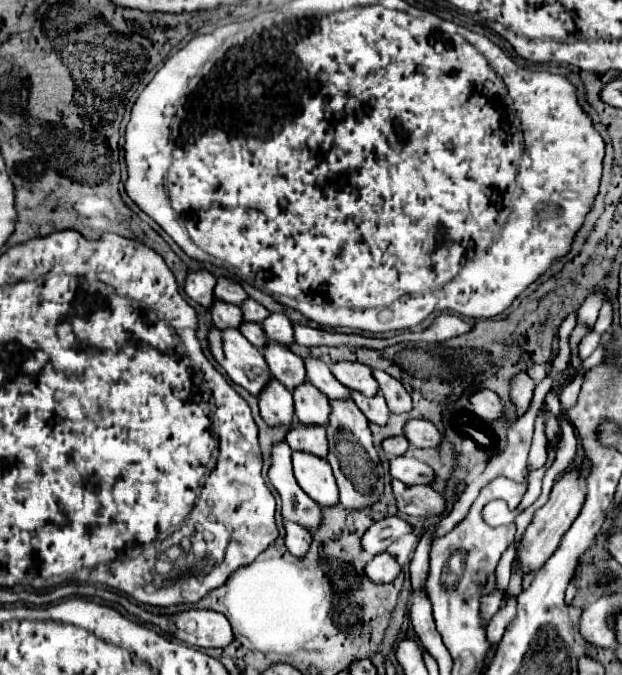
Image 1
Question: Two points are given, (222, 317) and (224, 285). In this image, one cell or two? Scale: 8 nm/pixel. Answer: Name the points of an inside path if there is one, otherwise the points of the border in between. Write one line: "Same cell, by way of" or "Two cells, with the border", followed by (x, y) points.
Two cells, with the border (216, 299), (220, 300), (221, 302), (226, 302), (228, 305), (235, 305), (241, 307)

